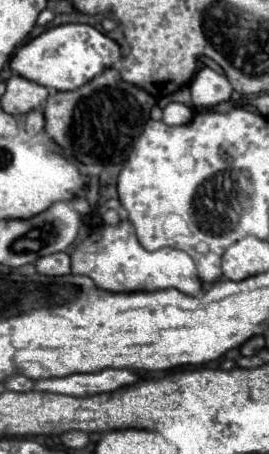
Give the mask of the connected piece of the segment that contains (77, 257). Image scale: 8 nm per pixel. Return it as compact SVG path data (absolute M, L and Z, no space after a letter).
M121 221L117 227L105 225L103 229L91 233L81 245L71 253L71 273L87 275L99 289L111 293L135 293L135 291L159 291L159 289L177 289L185 295L199 295L203 283L197 275L195 261L179 249L163 247L157 251L145 251L129 221Z

